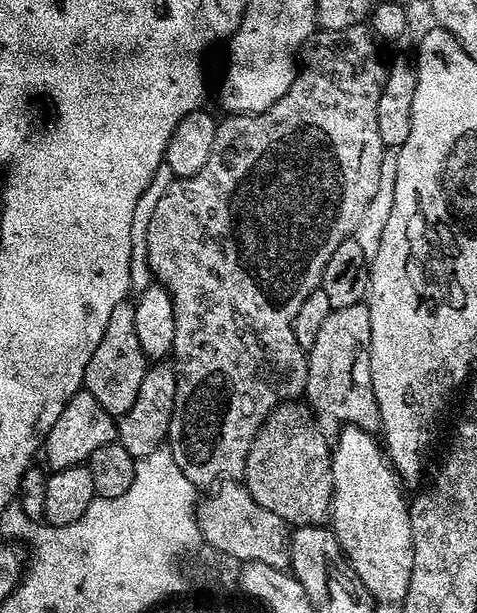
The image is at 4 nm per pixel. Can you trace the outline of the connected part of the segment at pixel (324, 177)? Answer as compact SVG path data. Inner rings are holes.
M365 25L344 28L343 30L323 30L311 34L300 58L292 88L259 114L230 114L221 119L212 140L212 152L204 168L187 178L175 178L170 187L160 196L152 220L148 220L146 255L153 281L170 293L174 309L176 336L172 351L172 365L176 374L176 400L172 408L168 449L176 460L176 468L188 476L196 488L213 487L223 480L238 480L245 475L248 448L264 420L282 402L298 400L305 395L308 380L307 351L296 344L296 332L292 332L292 320L304 296L308 296L322 284L324 264L332 257L332 252L344 239L351 237L364 217L364 211L380 184L380 160L384 149L380 140L380 128L376 128L376 100L380 100L382 85L386 82L387 67L378 59L378 46L375 35Z

